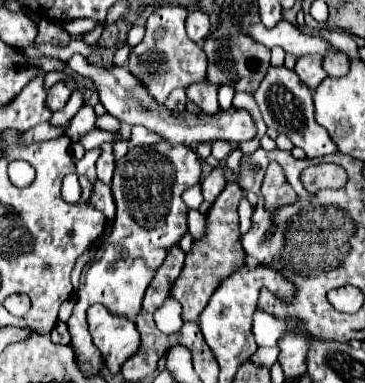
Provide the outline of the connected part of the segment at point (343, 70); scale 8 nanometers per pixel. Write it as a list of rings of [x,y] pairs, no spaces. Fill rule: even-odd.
[[[328,51],[324,57],[324,71],[330,77],[342,77],[348,73],[348,55],[344,51]]]

